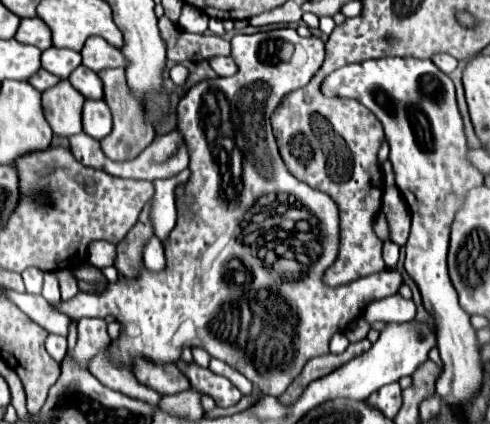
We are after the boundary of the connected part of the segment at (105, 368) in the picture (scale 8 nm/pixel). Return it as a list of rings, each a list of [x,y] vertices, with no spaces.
[[[104,348],[104,352],[96,354],[96,358],[92,358],[92,364],[90,364],[90,372],[108,388],[112,390],[120,390],[132,398],[138,398],[138,400],[144,400],[144,402],[150,402],[158,408],[158,400],[160,400],[160,394],[148,386],[142,386],[138,384],[136,376],[130,372],[130,370],[122,370],[122,368],[114,368],[114,364],[110,364],[106,358],[108,358],[108,348]]]

